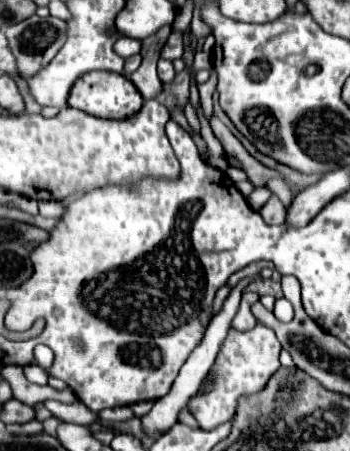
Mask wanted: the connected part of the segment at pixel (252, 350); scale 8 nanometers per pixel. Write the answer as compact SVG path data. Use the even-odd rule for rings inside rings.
M257 322L255 328L251 328L247 332L235 330L231 326L231 330L211 366L211 384L205 388L205 392L195 394L189 400L189 410L193 412L199 426L203 430L213 430L219 424L233 418L239 398L257 394L259 390L263 390L263 386L267 386L269 378L281 368L279 352L281 352L281 344L279 344L275 332L267 326L263 326L261 322Z

